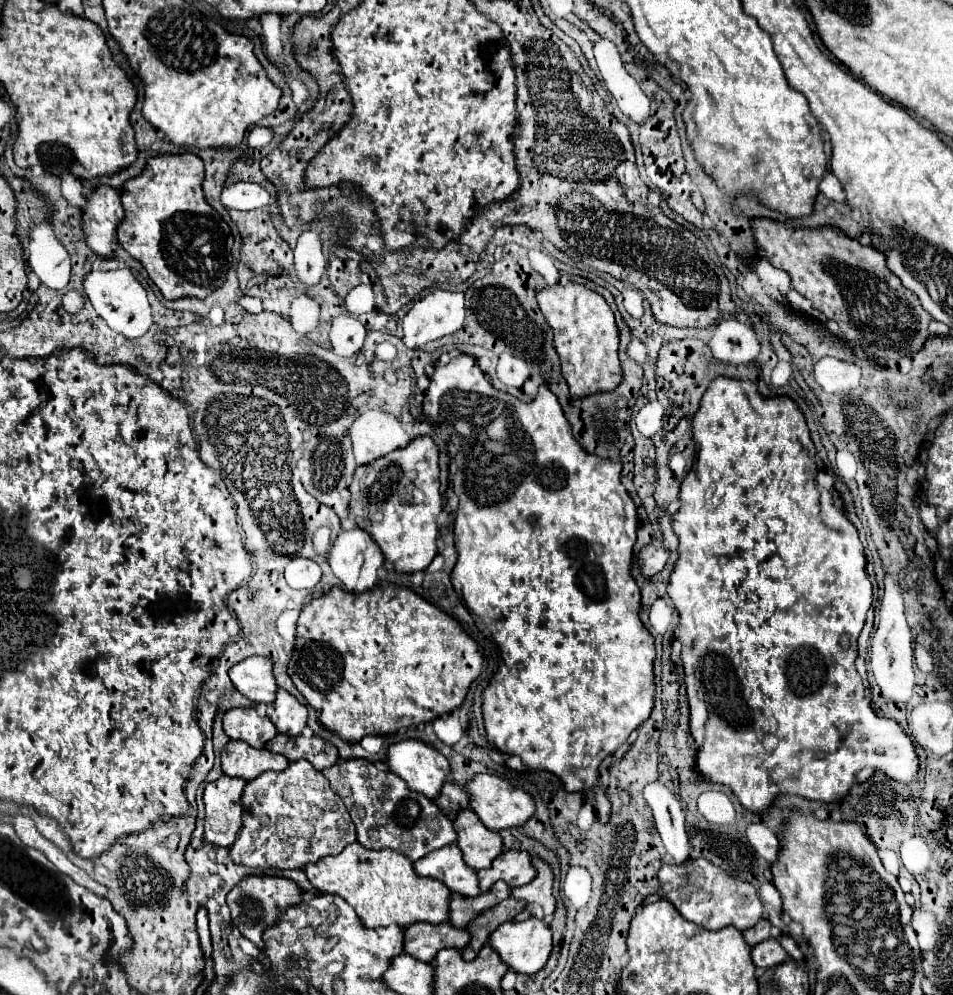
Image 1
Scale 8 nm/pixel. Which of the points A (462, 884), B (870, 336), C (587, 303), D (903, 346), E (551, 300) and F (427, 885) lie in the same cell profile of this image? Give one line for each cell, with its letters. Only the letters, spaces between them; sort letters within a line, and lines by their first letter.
A
B D
C E
F

